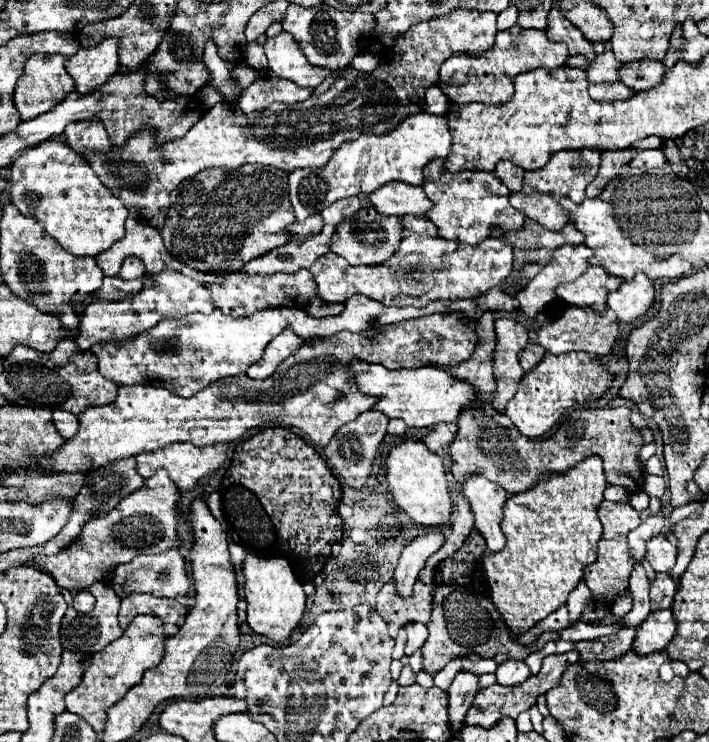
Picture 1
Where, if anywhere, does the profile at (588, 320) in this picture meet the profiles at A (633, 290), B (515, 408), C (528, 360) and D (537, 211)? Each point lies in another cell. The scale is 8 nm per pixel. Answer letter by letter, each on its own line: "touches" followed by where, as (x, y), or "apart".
A: touches (614, 313)
B: touches (571, 352)
C: touches (539, 345)
D: apart

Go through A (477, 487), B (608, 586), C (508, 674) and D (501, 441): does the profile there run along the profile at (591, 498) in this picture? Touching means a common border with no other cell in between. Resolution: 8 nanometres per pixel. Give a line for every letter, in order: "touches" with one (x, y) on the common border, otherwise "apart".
A: touches (501, 528)
B: touches (598, 541)
C: apart
D: touches (567, 472)

